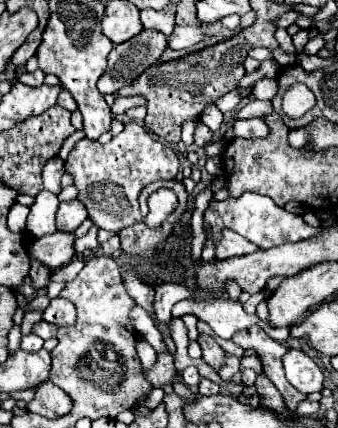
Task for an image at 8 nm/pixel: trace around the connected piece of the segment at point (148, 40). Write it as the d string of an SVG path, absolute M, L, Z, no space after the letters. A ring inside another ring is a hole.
M143 30L133 40L121 42L109 54L105 76L101 76L97 88L103 96L117 94L123 86L131 84L141 72L153 66L167 48L165 34L157 30Z

